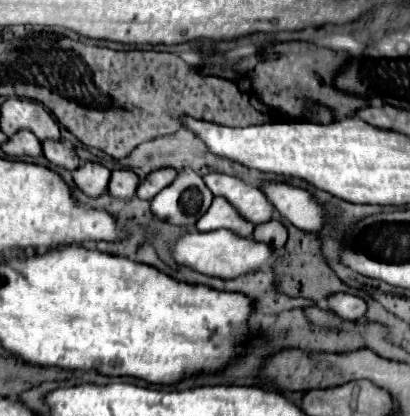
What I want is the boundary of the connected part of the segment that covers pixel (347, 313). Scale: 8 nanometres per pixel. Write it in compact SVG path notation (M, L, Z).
M352 294L328 296L328 306L334 316L338 316L340 320L348 320L348 322L362 320L364 312L366 312L366 302Z

